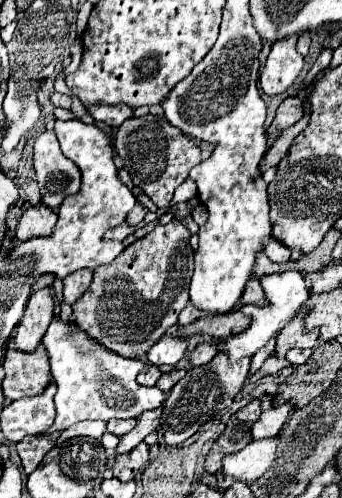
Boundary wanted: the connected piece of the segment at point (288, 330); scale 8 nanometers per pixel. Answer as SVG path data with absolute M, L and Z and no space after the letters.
M294 317L292 321L288 321L288 325L278 333L276 337L276 351L274 355L284 359L286 353L294 347L298 349L304 349L304 347L314 347L316 345L316 339L318 339L318 333L310 331L306 333L304 331L304 325L302 325L302 317Z

